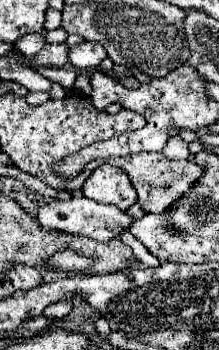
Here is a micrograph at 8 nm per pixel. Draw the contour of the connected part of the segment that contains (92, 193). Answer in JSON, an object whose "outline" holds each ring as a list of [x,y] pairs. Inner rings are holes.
{"outline":[[[102,164],[90,174],[82,186],[82,194],[100,204],[114,204],[120,210],[126,210],[136,202],[136,192],[126,172],[110,164]]]}

